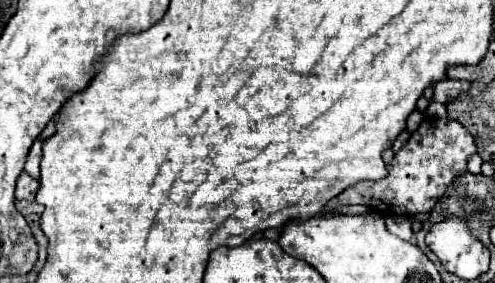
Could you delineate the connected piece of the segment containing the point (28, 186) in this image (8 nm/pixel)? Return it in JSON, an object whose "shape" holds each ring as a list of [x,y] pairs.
{"shape":[[[24,171],[24,173],[18,177],[18,183],[16,183],[16,199],[34,201],[38,187],[40,187],[40,183],[38,183],[36,179],[32,179],[32,177]]]}

